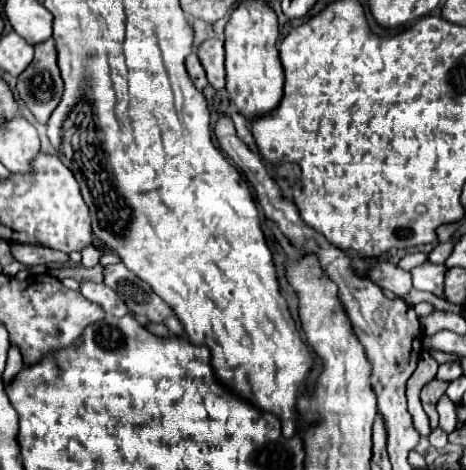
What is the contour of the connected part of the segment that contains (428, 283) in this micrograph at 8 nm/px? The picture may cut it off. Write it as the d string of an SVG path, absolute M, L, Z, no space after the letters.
M423 262L415 270L411 270L415 288L421 290L421 292L431 292L431 294L435 294L439 298L445 298L445 294L443 294L443 276L445 276L445 270L447 270L445 264Z

